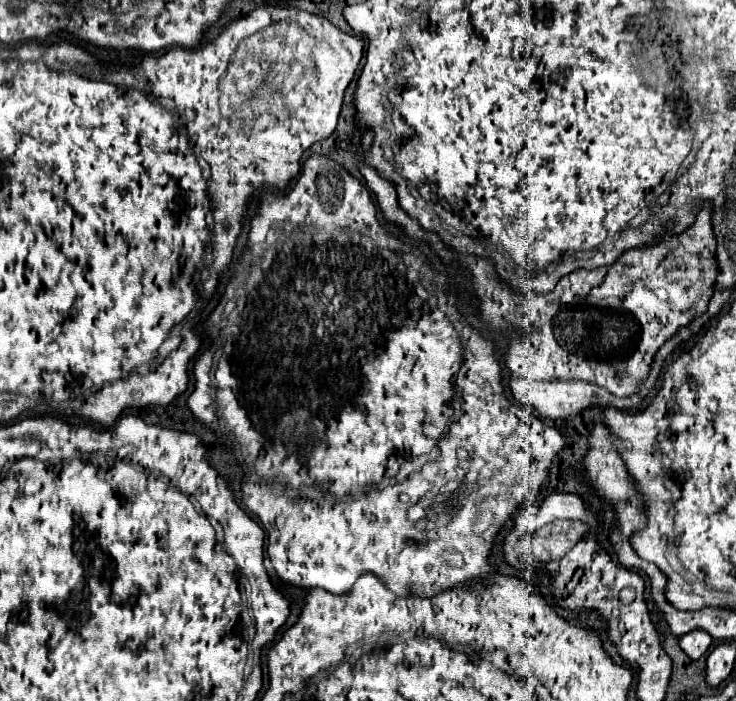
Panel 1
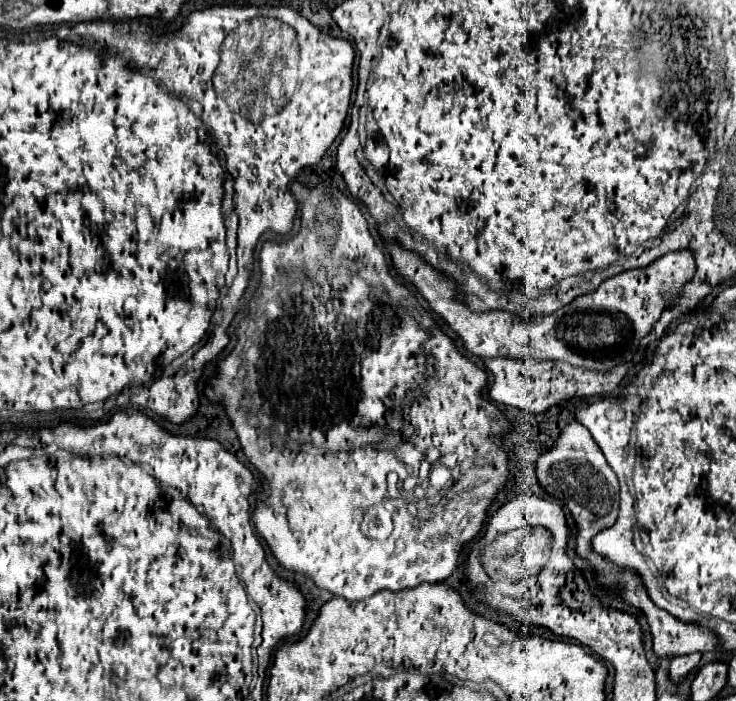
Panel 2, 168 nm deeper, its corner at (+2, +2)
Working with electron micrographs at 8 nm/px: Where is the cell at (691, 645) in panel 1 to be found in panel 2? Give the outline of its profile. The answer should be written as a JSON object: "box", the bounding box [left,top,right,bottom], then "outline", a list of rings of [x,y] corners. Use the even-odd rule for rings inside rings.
{"box":[670,654,700,684],"outline":[[[686,654],[680,658],[672,658],[670,662],[670,680],[674,684],[680,684],[700,662],[700,654]]]}

